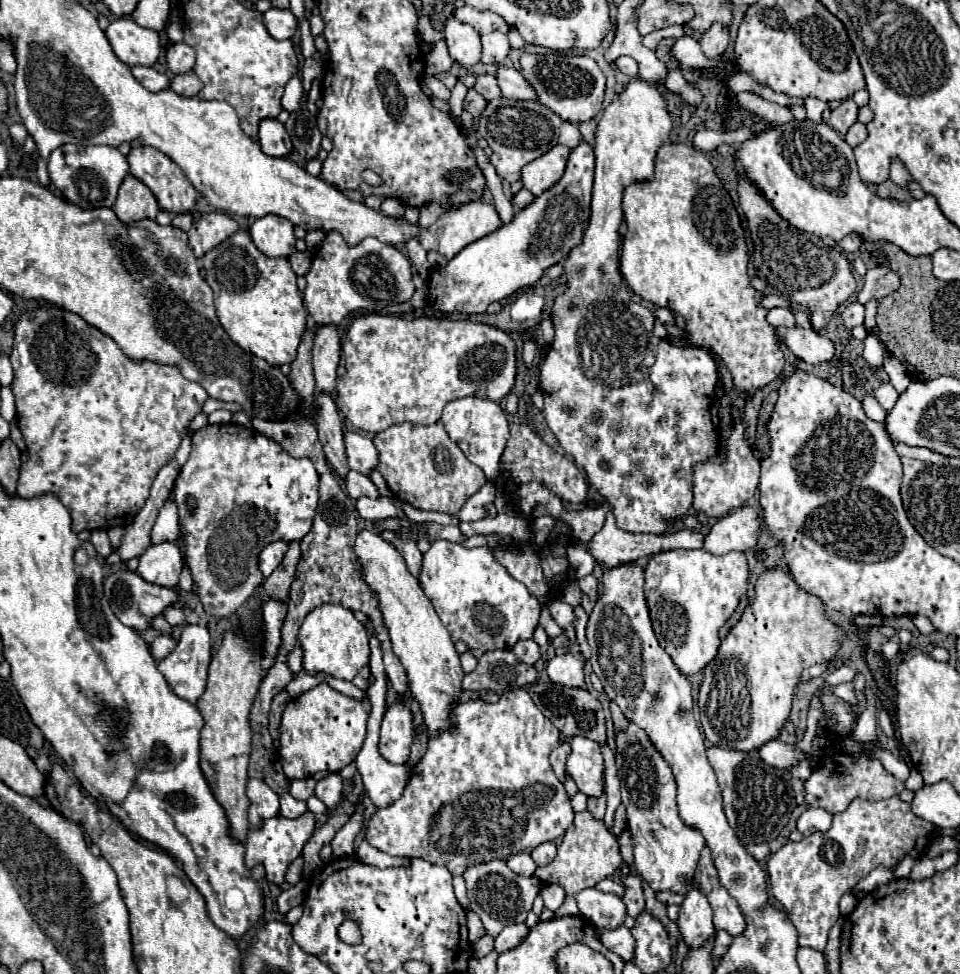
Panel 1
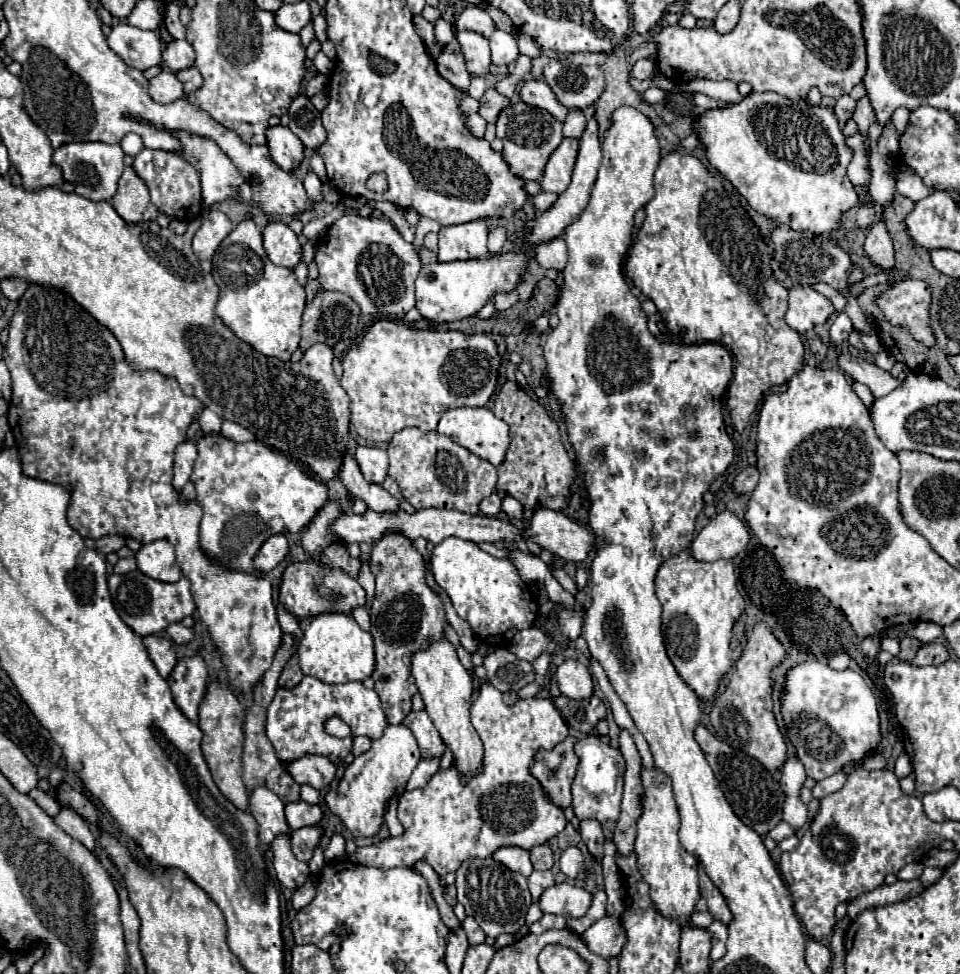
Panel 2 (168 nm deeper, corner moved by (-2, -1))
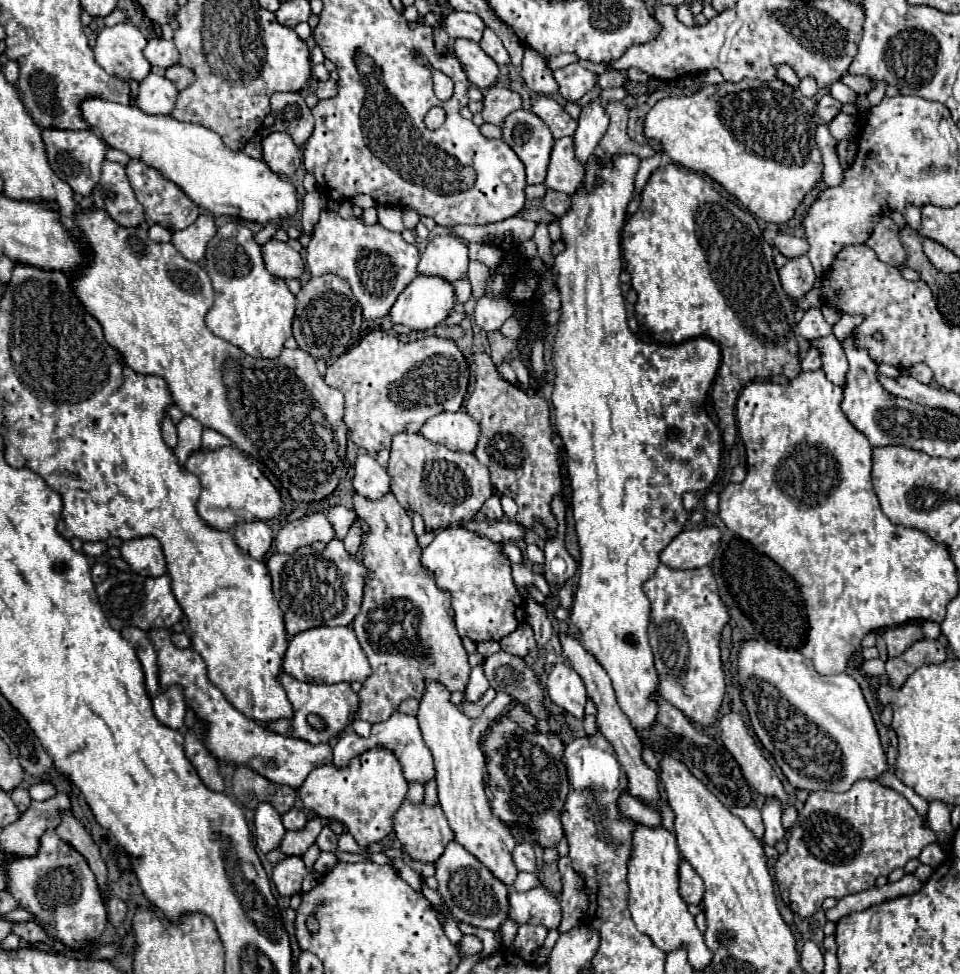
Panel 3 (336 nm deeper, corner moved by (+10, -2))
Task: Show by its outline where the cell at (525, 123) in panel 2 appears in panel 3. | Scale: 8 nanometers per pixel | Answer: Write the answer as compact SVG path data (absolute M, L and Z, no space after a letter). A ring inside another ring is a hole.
M514 111L502 123L502 139L516 151L526 165L528 185L540 185L546 179L550 151L554 145L548 125L532 111Z

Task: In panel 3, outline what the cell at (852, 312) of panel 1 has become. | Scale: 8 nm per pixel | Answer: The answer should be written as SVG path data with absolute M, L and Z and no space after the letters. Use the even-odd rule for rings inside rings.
M812 347L812 349L808 351L808 355L806 355L806 359L802 361L802 371L816 371L816 369L820 369L820 367L822 367L820 355L818 355L818 351Z

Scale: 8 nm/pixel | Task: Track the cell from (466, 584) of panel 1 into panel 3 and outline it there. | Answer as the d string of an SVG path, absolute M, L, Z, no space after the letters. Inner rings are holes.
M448 527L438 531L436 539L424 549L422 553L422 565L432 571L436 583L440 589L446 589L452 593L452 607L456 611L456 627L460 637L468 637L474 643L482 643L482 641L500 641L502 637L506 637L508 633L512 633L518 625L518 607L524 603L522 595L518 593L514 579L512 579L512 563L510 559L504 555L504 545L490 541L486 537L482 537L480 533L474 533L470 529L462 529L462 527Z

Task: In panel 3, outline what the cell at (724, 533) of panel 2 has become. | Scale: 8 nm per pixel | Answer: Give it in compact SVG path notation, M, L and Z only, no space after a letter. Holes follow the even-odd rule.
M716 527L686 529L678 533L660 553L660 563L670 569L696 569L710 565L722 533Z

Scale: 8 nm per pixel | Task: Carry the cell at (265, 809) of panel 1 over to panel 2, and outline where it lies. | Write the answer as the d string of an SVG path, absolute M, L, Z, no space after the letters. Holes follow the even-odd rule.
M254 788L250 794L250 814L258 822L258 838L270 844L274 836L290 832L284 818L284 802L268 788Z

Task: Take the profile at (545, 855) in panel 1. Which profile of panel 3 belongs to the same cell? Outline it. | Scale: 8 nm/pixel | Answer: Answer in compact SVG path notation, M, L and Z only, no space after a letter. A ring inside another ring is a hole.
M516 843L514 851L512 851L512 859L514 859L514 865L518 871L528 871L528 873L536 871L534 847L530 843Z

